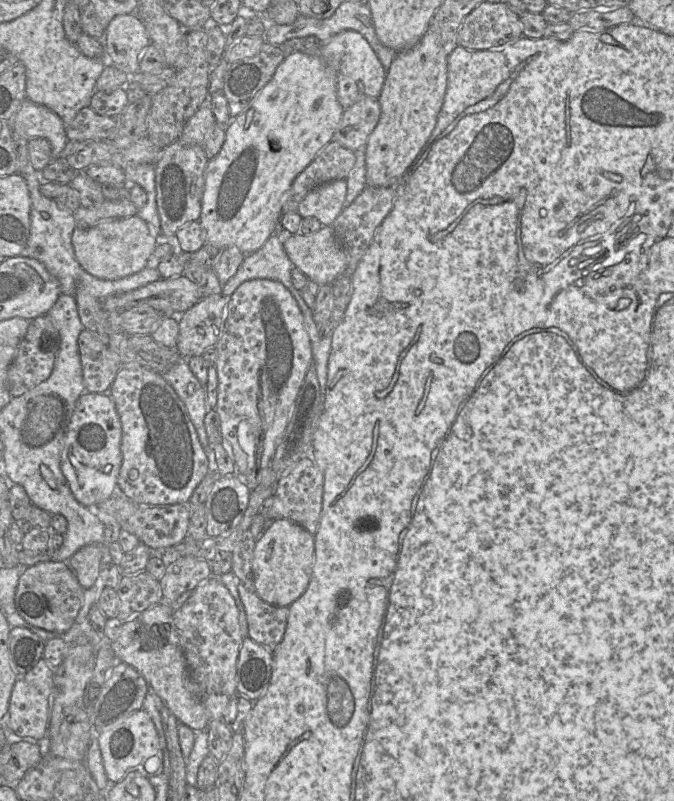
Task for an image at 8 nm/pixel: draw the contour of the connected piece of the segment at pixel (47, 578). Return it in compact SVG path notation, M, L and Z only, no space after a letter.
M48 561L28 567L20 576L15 594L18 613L30 624L56 634L65 634L74 624L83 604L84 589L64 561Z

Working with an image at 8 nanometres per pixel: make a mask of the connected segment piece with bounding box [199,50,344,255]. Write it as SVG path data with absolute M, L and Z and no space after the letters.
M295 51L286 55L277 67L271 80L262 88L254 100L225 127L225 140L219 153L208 161L205 171L205 185L199 222L205 233L205 242L225 249L237 247L245 255L261 248L271 235L277 232L280 225L281 208L294 179L312 162L323 147L333 140L334 132L341 120L344 108L337 98L337 82L335 74L324 63L320 55L308 55L303 51Z

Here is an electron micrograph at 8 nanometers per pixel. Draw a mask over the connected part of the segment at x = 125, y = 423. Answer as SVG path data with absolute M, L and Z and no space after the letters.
M125 367L119 370L113 381L111 387L107 392L113 399L117 413L119 415L121 426L122 426L122 439L121 439L121 453L122 453L122 464L118 475L117 486L125 493L126 496L130 497L133 501L139 504L146 504L152 506L158 505L173 505L180 503L187 503L195 490L195 488L204 479L209 471L215 471L213 462L203 449L197 431L194 424L192 423L185 404L177 395L172 386L166 382L161 373L144 367Z

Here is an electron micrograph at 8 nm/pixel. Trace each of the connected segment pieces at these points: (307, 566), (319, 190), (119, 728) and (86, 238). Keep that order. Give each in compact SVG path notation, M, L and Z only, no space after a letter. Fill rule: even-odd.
M285 518L275 519L266 532L256 539L252 559L252 574L259 597L274 606L289 607L306 591L315 562L315 537L305 528Z
M335 180L312 189L300 202L297 212L302 218L315 217L322 226L331 226L344 209L346 180Z
M144 709L99 731L98 740L105 772L111 784L120 782L130 772L138 771L147 778L163 772L163 751L160 747L157 730L150 715ZM151 757L157 757L160 762L160 767L153 773L144 767Z
M137 215L98 221L89 228L76 226L71 241L80 266L89 274L104 280L117 280L140 272L146 267L157 245L148 224Z

